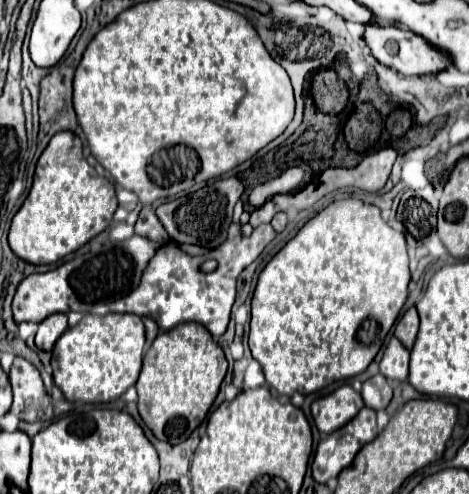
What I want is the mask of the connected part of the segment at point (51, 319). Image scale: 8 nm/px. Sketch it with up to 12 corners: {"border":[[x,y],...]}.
{"border":[[52,314],[40,322],[36,346],[52,350],[68,328],[66,314]]}

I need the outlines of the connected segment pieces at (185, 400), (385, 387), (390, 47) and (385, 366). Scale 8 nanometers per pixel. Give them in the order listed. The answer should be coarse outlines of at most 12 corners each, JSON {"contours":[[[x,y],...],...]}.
{"contours":[[[198,322],[144,354],[138,412],[178,444],[206,418],[228,362]],[[382,374],[362,384],[368,408],[384,410],[392,400],[392,386]],[[366,24],[372,56],[404,76],[450,66],[450,58],[402,26]],[[392,336],[380,372],[392,380],[408,378],[410,350]]]}

